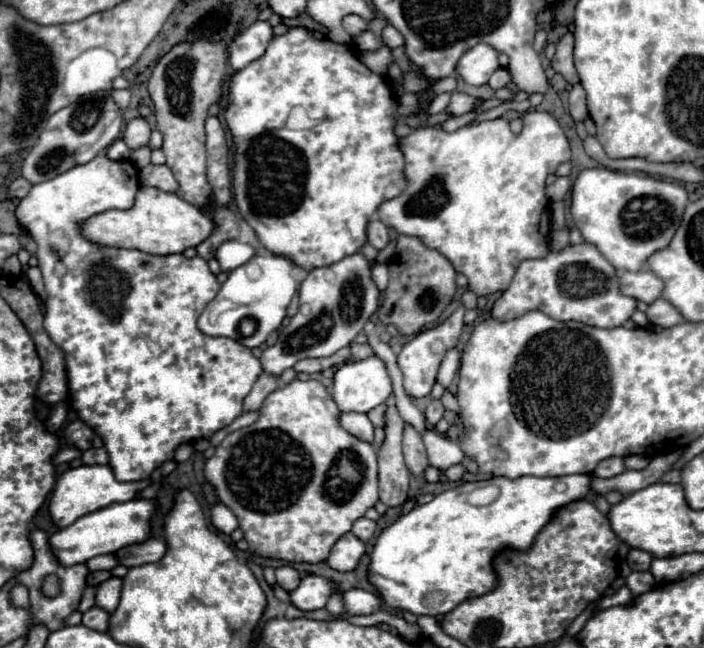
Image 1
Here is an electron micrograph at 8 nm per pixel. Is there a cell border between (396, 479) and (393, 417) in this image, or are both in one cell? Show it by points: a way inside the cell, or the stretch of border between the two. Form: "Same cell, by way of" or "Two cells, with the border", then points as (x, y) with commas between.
Same cell, by way of (391, 448)

